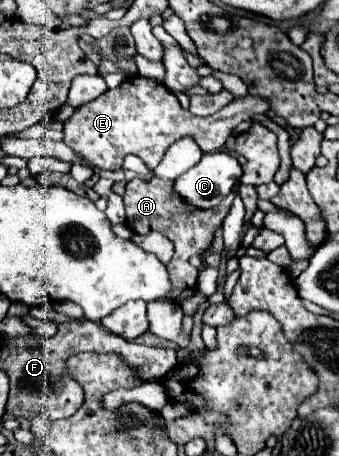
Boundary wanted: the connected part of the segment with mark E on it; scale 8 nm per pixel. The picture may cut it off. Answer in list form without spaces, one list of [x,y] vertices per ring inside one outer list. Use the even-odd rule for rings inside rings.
[[[136,75],[126,79],[120,87],[108,89],[98,99],[76,109],[64,123],[64,143],[72,147],[82,159],[100,169],[120,169],[124,157],[130,153],[138,155],[148,165],[148,169],[154,169],[162,161],[166,149],[178,139],[192,137],[202,151],[216,147],[220,149],[238,123],[248,121],[254,113],[266,113],[268,109],[270,103],[266,99],[246,95],[234,99],[214,115],[196,117],[190,111],[184,111],[176,95],[170,93],[162,83]]]

